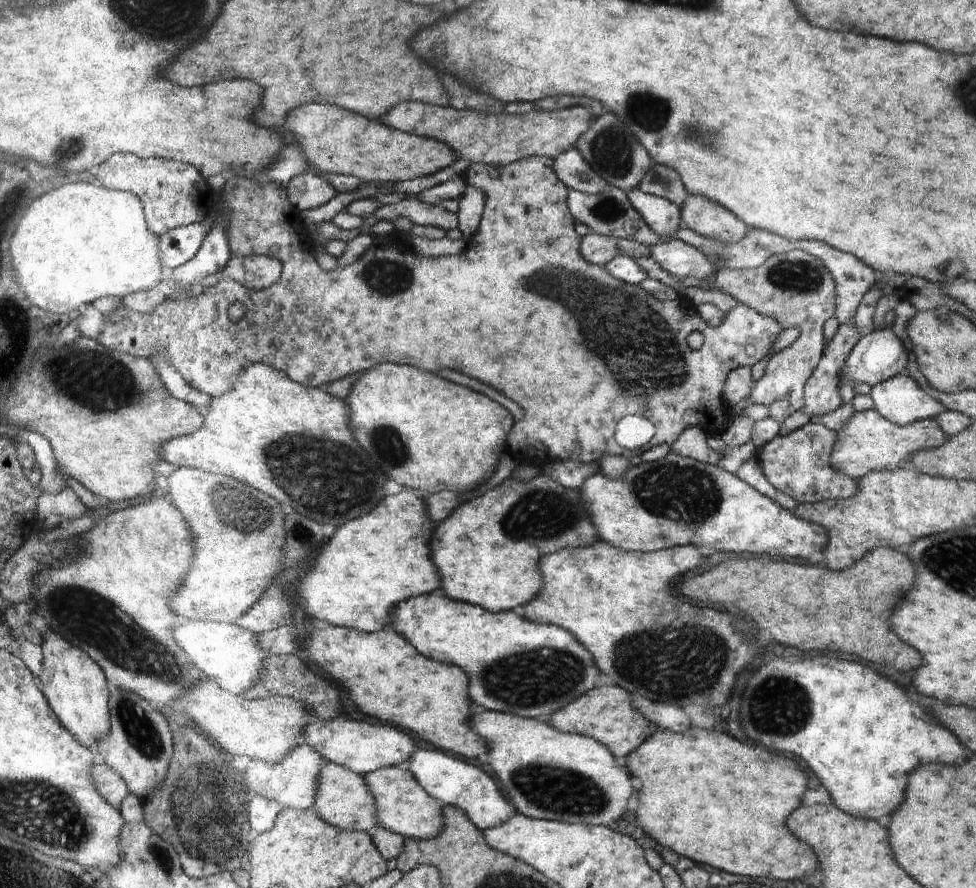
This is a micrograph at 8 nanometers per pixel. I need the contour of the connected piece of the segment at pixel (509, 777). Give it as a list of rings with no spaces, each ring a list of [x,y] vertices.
[[[478,705],[473,706],[471,725],[489,744],[491,750],[485,761],[494,769],[503,792],[521,815],[548,821],[562,820],[604,826],[612,826],[616,820],[624,816],[628,800],[634,792],[630,772],[620,764],[620,760],[616,762],[613,751],[597,739],[559,731],[550,722],[538,722],[528,717],[488,710]]]

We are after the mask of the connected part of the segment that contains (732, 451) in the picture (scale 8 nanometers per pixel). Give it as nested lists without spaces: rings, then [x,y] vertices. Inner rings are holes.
[[[708,433],[707,443],[712,450],[718,452],[720,456],[718,460],[718,466],[726,469],[733,475],[735,472],[743,465],[743,463],[748,462],[757,457],[757,450],[752,443],[748,441],[738,448],[728,446],[720,436],[712,436]]]

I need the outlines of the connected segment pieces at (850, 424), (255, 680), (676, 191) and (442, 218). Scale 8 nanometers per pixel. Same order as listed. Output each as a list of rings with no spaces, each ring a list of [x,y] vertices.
[[[875,409],[856,411],[850,420],[837,432],[832,452],[832,464],[853,479],[862,479],[870,471],[895,471],[908,465],[914,453],[945,445],[950,436],[942,430],[938,421],[926,419],[910,426],[901,427],[878,414]]]
[[[182,620],[175,628],[175,637],[178,644],[187,652],[191,661],[204,671],[207,678],[217,682],[224,690],[241,695],[248,688],[264,682],[268,674],[268,660],[270,650],[261,645],[261,636],[254,631],[248,630],[238,623],[221,623],[210,621]]]
[[[656,162],[650,170],[647,170],[637,187],[646,194],[669,199],[679,207],[688,198],[678,172],[664,166],[664,164],[656,164]]]
[[[414,198],[402,199],[391,205],[382,205],[376,212],[380,220],[392,220],[398,215],[406,217],[413,225],[436,227],[445,231],[458,229],[456,213],[448,212],[444,207],[429,205]]]

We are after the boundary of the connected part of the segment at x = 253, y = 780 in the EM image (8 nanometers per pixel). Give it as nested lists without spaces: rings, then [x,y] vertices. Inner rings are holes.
[[[302,744],[297,746],[289,757],[280,764],[256,764],[258,760],[252,760],[244,768],[246,788],[251,794],[256,794],[279,802],[282,807],[290,807],[298,810],[312,809],[316,806],[317,794],[320,790],[321,772],[330,763],[312,745]]]

